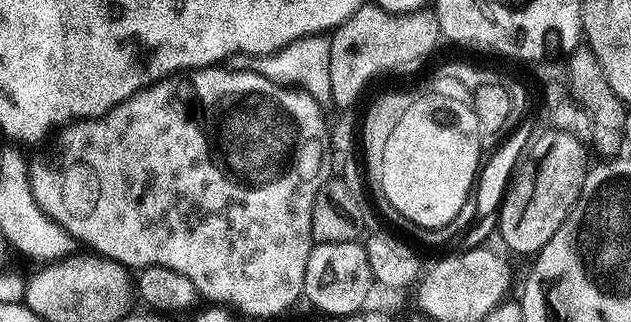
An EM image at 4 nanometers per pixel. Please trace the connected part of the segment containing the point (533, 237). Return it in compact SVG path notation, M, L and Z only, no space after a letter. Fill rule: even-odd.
M548 129L549 131L538 130L532 136L529 143L522 149L521 156L517 161L517 167L510 177L509 187L505 191L505 197L499 208L501 215L501 239L517 255L536 256L538 251L555 237L555 229L563 225L567 213L575 205L575 201L581 196L587 162L585 163L586 144L577 140L571 132L560 129Z

